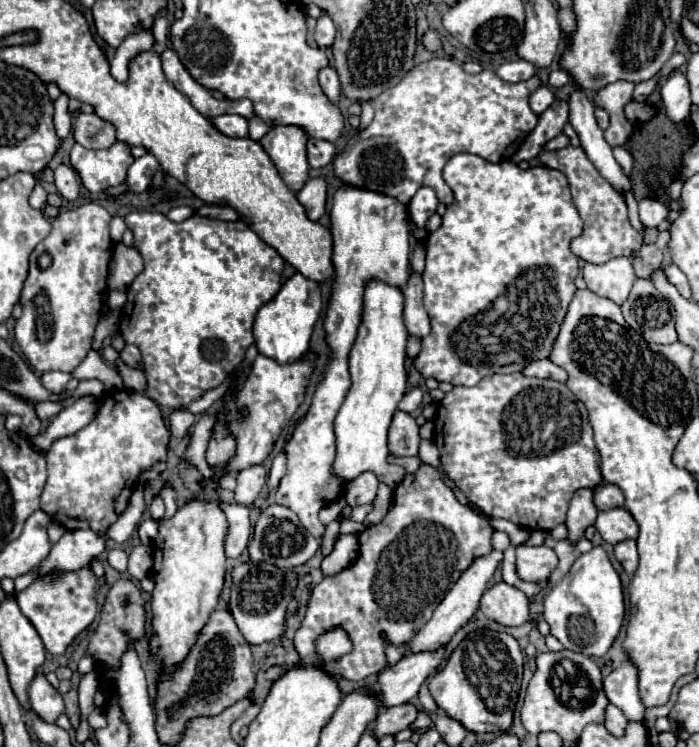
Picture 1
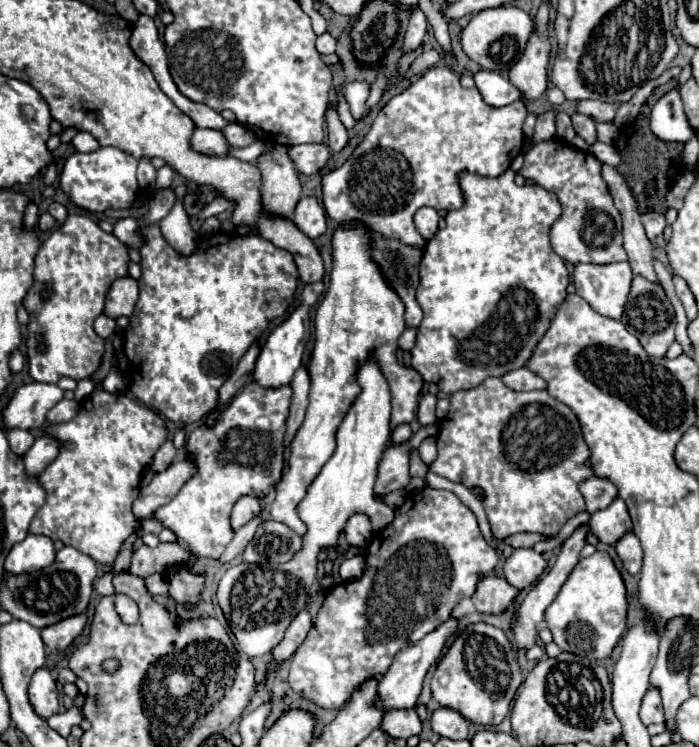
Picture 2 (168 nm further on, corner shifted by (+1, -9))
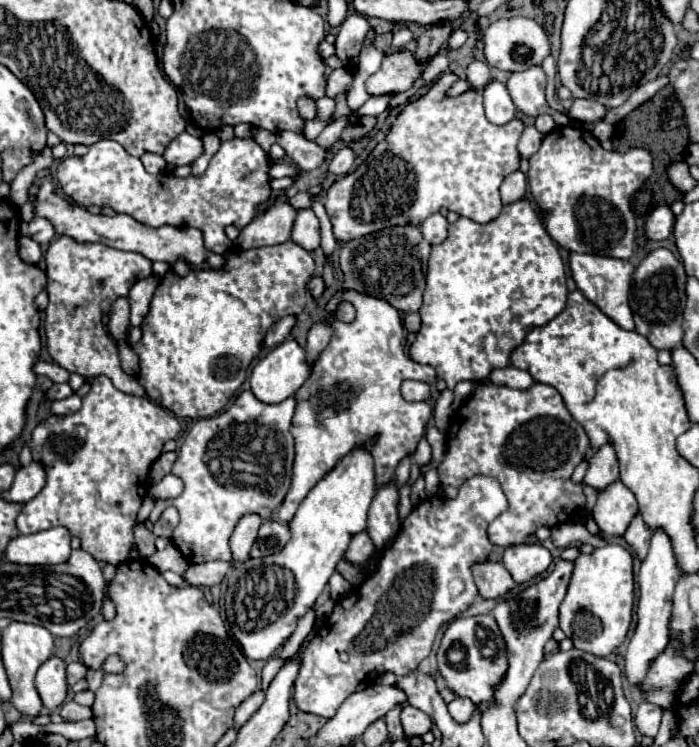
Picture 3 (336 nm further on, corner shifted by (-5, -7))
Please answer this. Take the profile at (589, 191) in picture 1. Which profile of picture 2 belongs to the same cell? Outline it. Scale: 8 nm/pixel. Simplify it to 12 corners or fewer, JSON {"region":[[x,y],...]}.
{"region":[[554,138],[520,174],[554,192],[552,248],[572,264],[626,260],[600,160]]}

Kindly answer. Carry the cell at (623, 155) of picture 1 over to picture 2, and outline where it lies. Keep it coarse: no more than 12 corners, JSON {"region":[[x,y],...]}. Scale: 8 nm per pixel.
{"region":[[596,142],[590,152],[610,166],[620,164],[614,146]]}

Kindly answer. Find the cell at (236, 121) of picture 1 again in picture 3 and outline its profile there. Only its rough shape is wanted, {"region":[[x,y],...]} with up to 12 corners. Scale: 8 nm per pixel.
{"region":[[178,134],[164,150],[172,166],[192,164],[202,140]]}

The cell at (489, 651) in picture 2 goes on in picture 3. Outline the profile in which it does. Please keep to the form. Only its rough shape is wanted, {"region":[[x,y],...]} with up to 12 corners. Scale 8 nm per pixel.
{"region":[[494,616],[452,620],[438,670],[456,696],[490,702],[506,674]]}

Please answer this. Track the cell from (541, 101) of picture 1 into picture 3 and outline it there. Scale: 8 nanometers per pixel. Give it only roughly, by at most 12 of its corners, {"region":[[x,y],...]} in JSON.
{"region":[[534,126],[524,128],[518,142],[520,156],[528,158],[542,144]]}

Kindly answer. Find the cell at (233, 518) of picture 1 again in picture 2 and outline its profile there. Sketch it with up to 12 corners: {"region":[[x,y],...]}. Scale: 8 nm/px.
{"region":[[250,382],[190,432],[198,474],[154,516],[220,558],[234,502],[282,478],[290,386]]}

